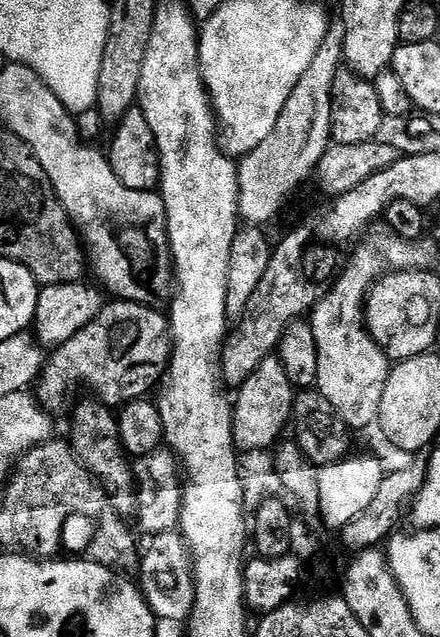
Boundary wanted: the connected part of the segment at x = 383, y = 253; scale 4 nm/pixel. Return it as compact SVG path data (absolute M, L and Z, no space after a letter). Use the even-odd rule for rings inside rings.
M374 229L354 245L347 265L330 285L328 294L317 301L311 311L315 332L315 348L319 348L319 372L316 389L324 405L336 414L346 427L361 430L378 421L383 404L383 388L387 388L391 359L377 346L365 328L365 300L372 286L384 274L398 270L417 270L421 250L401 246L401 238L388 229Z

